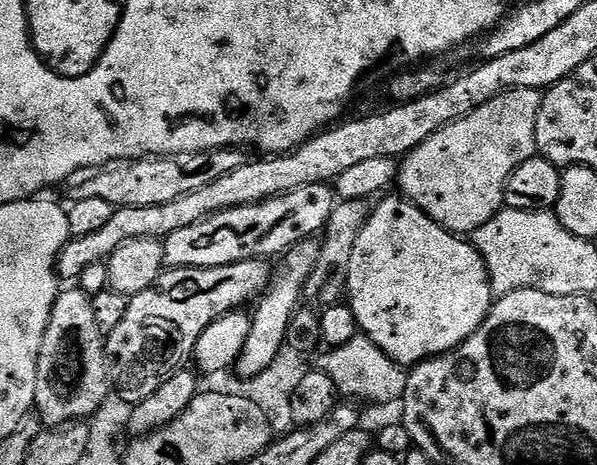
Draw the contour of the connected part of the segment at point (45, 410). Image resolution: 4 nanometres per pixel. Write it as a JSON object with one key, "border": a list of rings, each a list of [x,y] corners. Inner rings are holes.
{"border":[[[79,286],[61,291],[37,358],[35,411],[48,426],[72,426],[93,417],[110,393],[110,348],[95,316],[93,297]]]}

